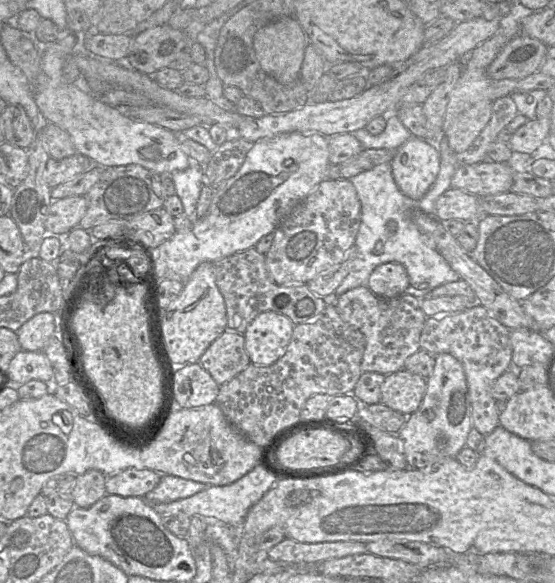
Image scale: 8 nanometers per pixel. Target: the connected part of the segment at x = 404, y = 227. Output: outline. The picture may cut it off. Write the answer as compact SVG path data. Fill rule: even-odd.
M433 132L431 143L440 153L440 170L435 182L419 200L405 196L396 185L390 163L382 163L350 178L361 205L361 224L354 245L354 258L350 271L334 294L340 296L355 287L367 285L372 271L386 262L401 263L407 270L409 286L405 293L423 299L434 288L455 282L459 275L449 266L441 254L433 248L411 219L411 212L420 209L434 216L434 206L440 195L451 188L451 180L457 169L455 153L449 148L444 132Z

